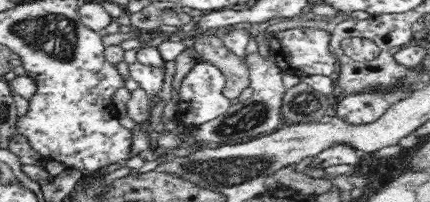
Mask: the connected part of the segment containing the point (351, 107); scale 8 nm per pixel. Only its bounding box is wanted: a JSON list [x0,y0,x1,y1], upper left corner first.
[335,83,410,125]

